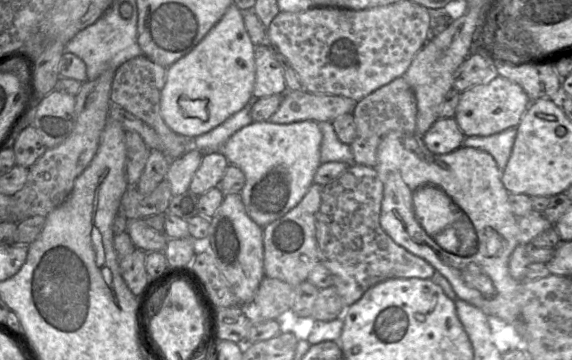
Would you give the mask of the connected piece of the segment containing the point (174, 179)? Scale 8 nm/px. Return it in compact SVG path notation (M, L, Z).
M191 147L182 156L170 161L165 179L170 184L173 196L189 191L191 180L200 166L202 158L203 153Z

